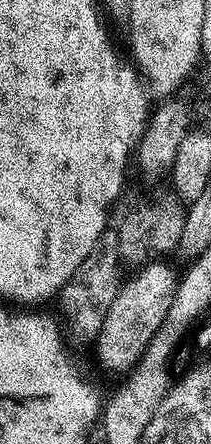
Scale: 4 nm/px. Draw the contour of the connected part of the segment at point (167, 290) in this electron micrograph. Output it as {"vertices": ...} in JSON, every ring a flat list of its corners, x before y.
{"vertices":[[154,261,145,264,136,272,134,279,126,278,117,292,115,301,111,301,111,309,107,309,107,317,103,321,103,329,99,329,95,340,97,359,105,371,116,377,124,376,133,370,133,366,143,357,151,337,163,325,167,317,167,309,171,309,171,301,177,292,178,272,168,267,168,262]]}

